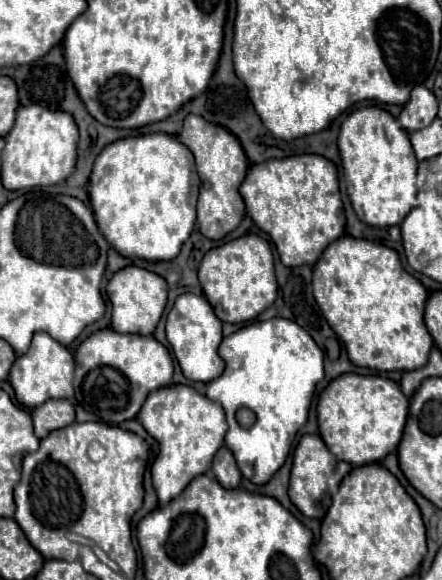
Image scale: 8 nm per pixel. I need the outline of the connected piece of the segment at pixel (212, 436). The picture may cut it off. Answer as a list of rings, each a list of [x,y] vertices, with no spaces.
[[[168,385],[150,393],[138,413],[138,421],[148,435],[158,441],[158,455],[152,461],[150,475],[160,505],[178,497],[196,475],[210,469],[212,459],[224,445],[224,435],[228,431],[220,405],[208,401],[204,395],[186,385]]]

